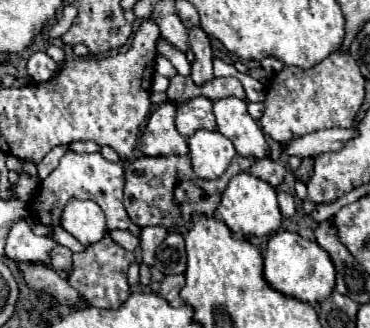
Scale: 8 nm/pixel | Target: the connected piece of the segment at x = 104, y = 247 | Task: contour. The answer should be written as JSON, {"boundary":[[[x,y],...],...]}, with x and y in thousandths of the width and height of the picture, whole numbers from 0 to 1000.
{"boundary":[[[292,713],[232,756],[222,774],[200,774],[200,811],[184,835],[184,860],[195,878],[205,878],[249,933],[265,939],[319,939],[351,896],[346,860],[341,860],[341,829],[346,811],[362,799],[362,774],[319,750]]]}

